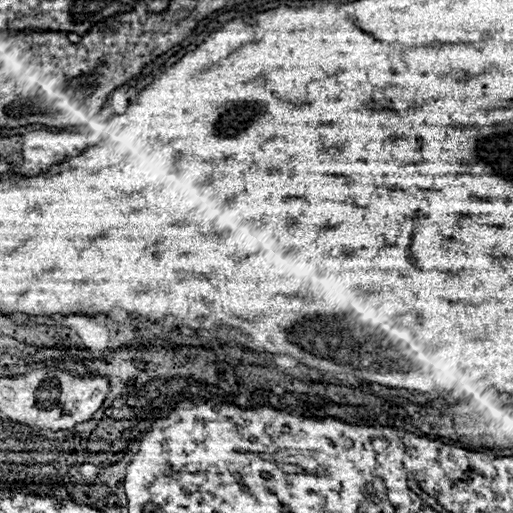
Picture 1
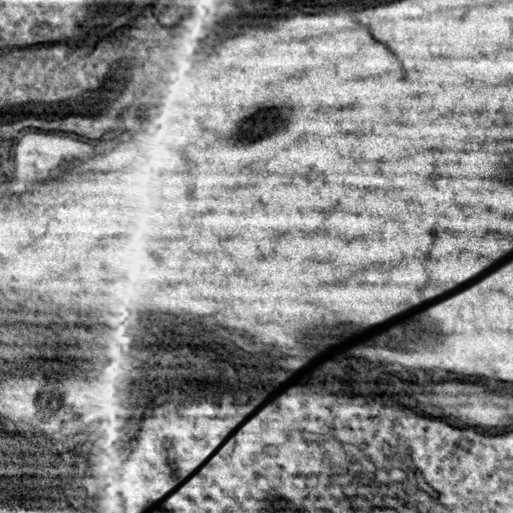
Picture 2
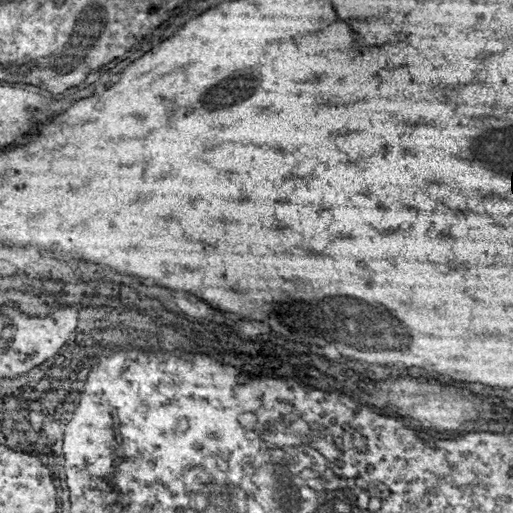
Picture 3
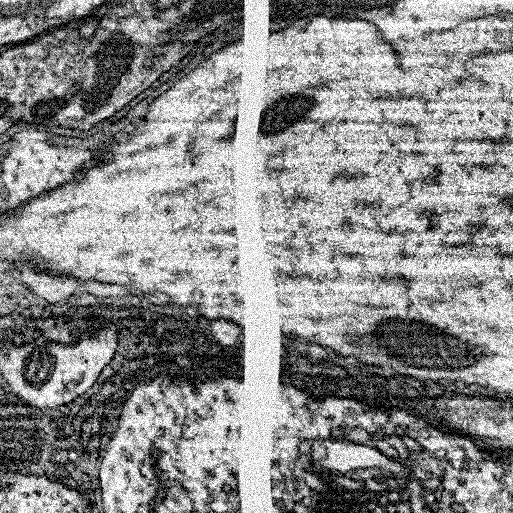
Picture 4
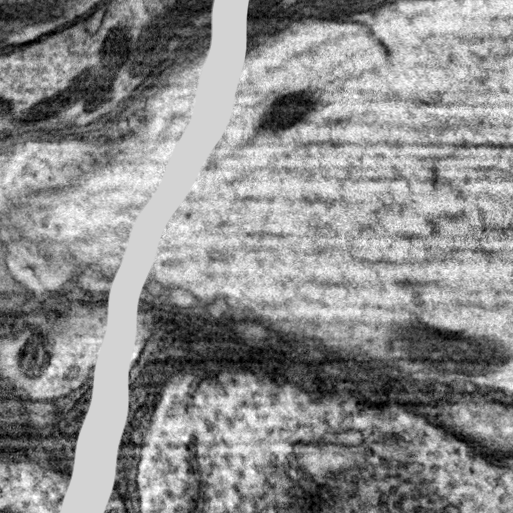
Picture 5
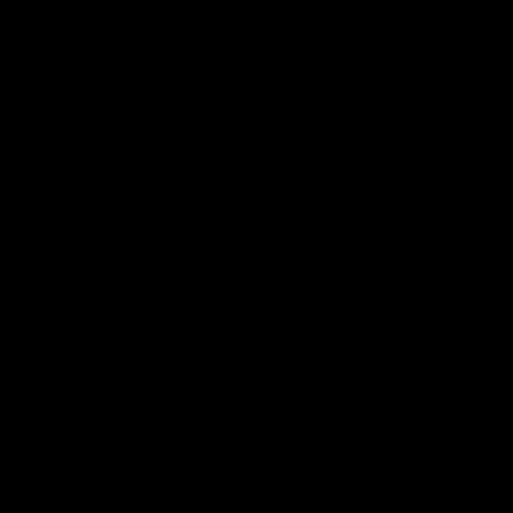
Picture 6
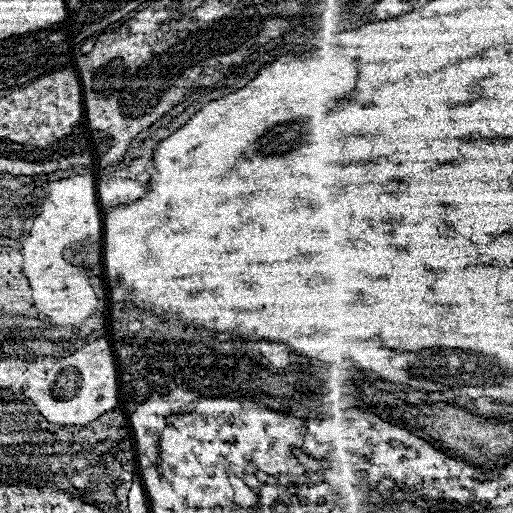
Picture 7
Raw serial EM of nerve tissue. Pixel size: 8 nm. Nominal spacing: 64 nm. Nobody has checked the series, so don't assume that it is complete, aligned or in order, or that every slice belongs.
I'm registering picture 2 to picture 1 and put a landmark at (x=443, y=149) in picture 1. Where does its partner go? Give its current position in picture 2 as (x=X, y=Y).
(x=461, y=163)

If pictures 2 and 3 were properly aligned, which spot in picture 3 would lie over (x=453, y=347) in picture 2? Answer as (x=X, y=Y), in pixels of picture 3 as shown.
(x=412, y=346)

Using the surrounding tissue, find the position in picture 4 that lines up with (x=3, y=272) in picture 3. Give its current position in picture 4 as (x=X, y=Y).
(x=39, y=310)

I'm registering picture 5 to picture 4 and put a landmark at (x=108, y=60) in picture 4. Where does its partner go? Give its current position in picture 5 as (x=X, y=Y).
(x=108, y=57)

